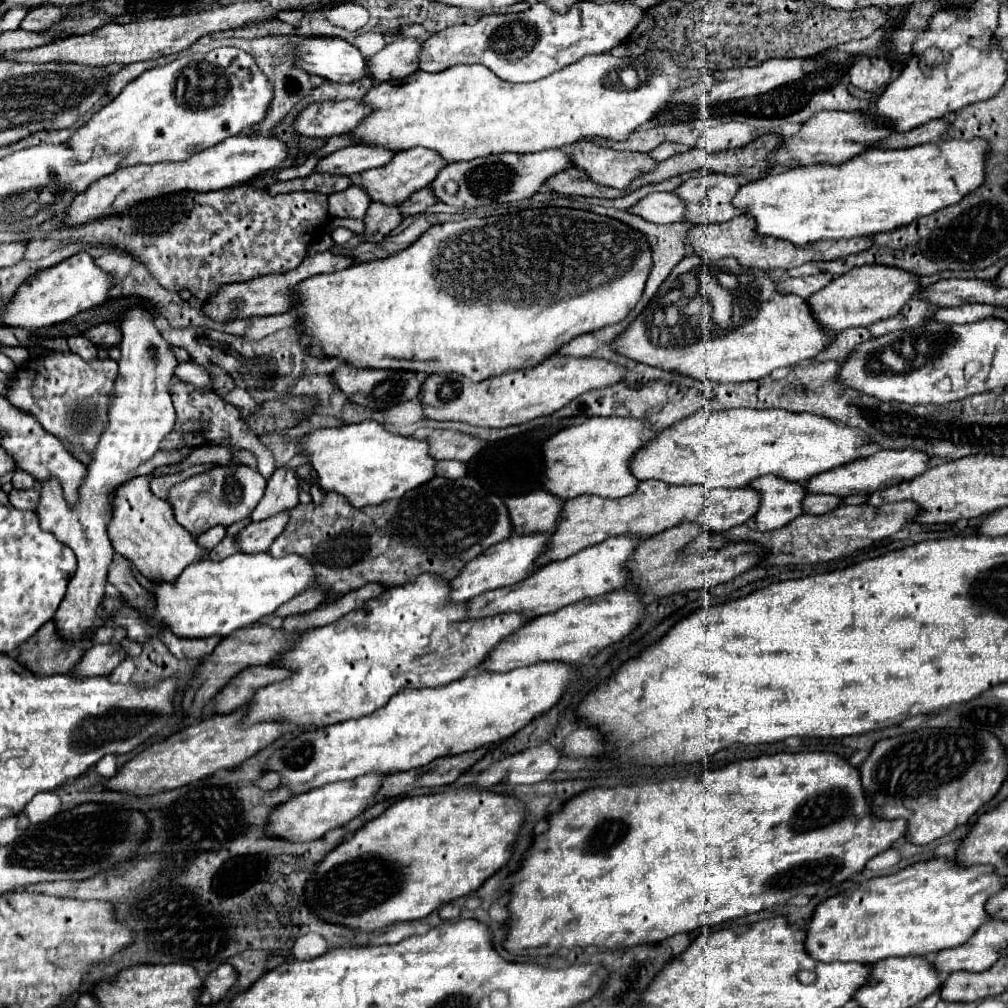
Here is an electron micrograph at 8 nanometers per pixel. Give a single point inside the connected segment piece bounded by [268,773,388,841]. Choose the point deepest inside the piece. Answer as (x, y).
(311, 815)

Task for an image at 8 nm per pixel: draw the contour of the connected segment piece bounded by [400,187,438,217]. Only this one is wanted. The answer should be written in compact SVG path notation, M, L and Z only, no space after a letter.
M424 187L422 191L412 193L412 195L400 205L400 209L402 209L402 215L406 217L406 215L418 215L418 213L424 213L426 207L436 205L436 203L438 203L438 199L436 199L434 191L432 191L430 187Z

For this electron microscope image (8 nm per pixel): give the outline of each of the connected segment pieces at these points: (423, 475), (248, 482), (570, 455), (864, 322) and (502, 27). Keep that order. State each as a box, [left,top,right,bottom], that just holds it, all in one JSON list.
[[302,421,438,507],[170,465,266,537],[544,417,658,499],[808,265,920,331],[420,1,644,83]]

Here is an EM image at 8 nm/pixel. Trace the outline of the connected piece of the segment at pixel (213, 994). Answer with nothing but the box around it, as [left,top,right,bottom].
[200,963,238,1005]

